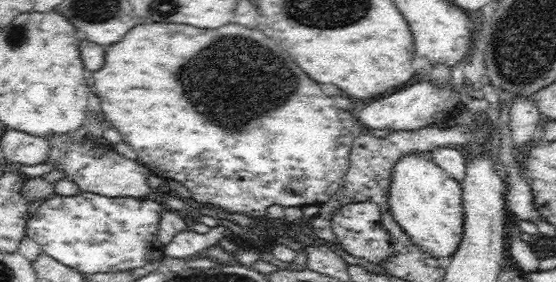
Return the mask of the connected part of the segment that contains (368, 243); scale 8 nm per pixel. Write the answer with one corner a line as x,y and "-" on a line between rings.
370,201
348,203
340,207
331,219
331,228
342,249
350,255
380,265
392,253
389,231
384,227
379,205

